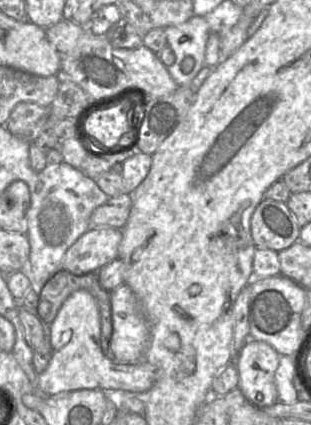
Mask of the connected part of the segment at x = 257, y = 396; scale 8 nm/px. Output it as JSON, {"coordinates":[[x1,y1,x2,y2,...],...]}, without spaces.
{"coordinates":[[250,339,246,342,234,359,239,374,238,389,254,406,265,408,278,402,275,384,275,371,279,366,280,354,268,343]]}

